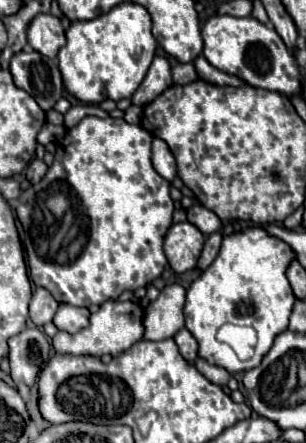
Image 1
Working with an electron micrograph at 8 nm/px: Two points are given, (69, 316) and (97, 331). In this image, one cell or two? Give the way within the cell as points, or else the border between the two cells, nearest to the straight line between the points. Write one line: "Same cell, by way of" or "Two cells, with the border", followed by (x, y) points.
Two cells, with the border (59, 331), (66, 331), (67, 333), (73, 334), (78, 333), (81, 329), (86, 329), (90, 325), (90, 318), (93, 310)

